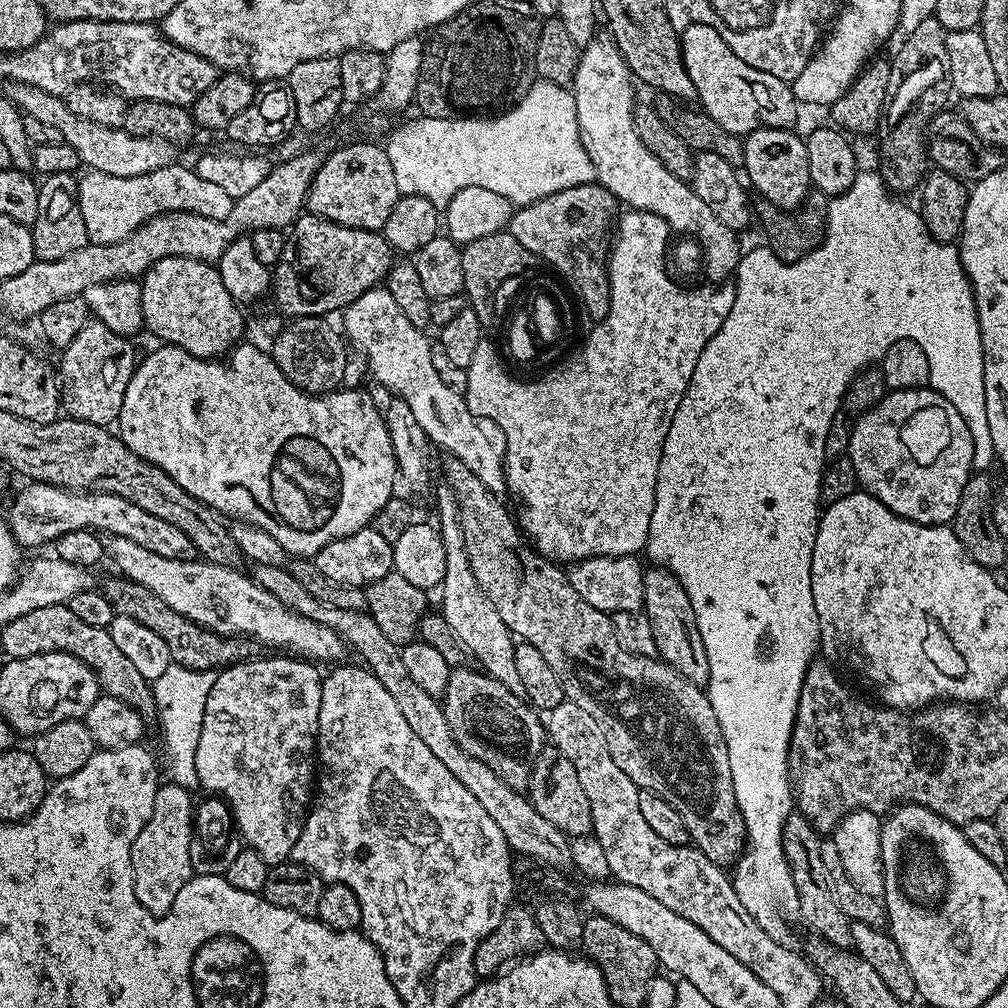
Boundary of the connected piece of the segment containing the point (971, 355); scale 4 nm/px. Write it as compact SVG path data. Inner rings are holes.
M857 171L854 182L850 186L850 190L846 190L842 194L838 194L829 199L827 224L824 228L823 239L815 249L806 253L804 257L796 262L787 264L784 261L780 261L767 246L752 248L749 252L747 249L747 251L741 255L740 261L736 264L736 271L734 273L734 287L736 290L736 293L734 294L734 306L730 306L730 314L726 314L726 322L722 322L722 326L718 326L718 334L714 334L714 338L710 338L710 342L706 342L702 354L698 354L698 366L694 366L694 374L690 378L690 386L686 390L686 394L682 398L678 410L674 410L674 418L670 422L670 430L666 434L666 442L662 446L662 458L658 462L658 482L656 483L656 493L654 494L654 514L650 518L650 534L648 535L648 543L646 545L646 556L649 556L649 558L652 559L649 561L655 562L659 567L669 568L669 570L676 575L678 582L682 582L682 590L686 590L686 594L690 598L690 606L694 606L694 618L698 618L698 634L702 634L702 646L706 646L706 658L708 659L708 665L710 666L706 691L710 698L710 706L714 706L714 714L718 714L718 722L722 726L722 734L726 738L726 750L730 754L730 774L734 778L734 798L736 799L738 810L744 819L744 831L746 833L746 847L741 851L738 859L735 861L734 869L736 868L736 873L733 871L730 879L734 886L734 890L738 894L738 898L742 902L742 906L746 906L746 910L754 919L756 919L758 926L762 926L762 930L766 930L766 934L770 934L778 941L783 941L785 939L784 935L788 932L788 924L784 921L784 907L786 907L787 904L790 904L790 906L796 904L794 878L792 877L790 866L786 862L782 834L784 833L784 824L794 812L794 788L790 783L790 773L788 771L788 751L790 750L792 731L794 730L794 722L796 721L798 700L800 698L800 691L802 690L802 682L806 678L806 670L810 667L814 657L817 655L816 648L819 649L821 647L818 614L814 610L814 594L812 593L812 555L814 554L814 538L818 534L818 526L820 525L820 518L822 515L820 480L824 476L826 467L824 451L826 450L826 434L830 434L830 422L834 422L834 414L838 410L840 400L848 392L848 388L852 384L853 378L864 371L865 368L883 360L884 352L894 342L898 342L905 338L915 338L922 346L922 350L926 350L926 362L930 362L930 378L928 379L928 384L936 392L940 392L942 398L946 398L950 402L950 406L954 406L954 410L958 410L958 414L962 414L962 418L970 430L972 441L974 442L974 458L972 459L973 473L987 473L989 471L987 468L990 467L991 464L994 464L994 461L996 460L994 442L990 438L990 422L986 422L984 347L982 346L982 338L980 337L980 323L978 322L978 314L976 313L976 300L972 297L972 283L968 281L968 275L965 274L964 267L960 261L960 249L955 243L936 241L923 224L923 218L920 216L919 211L917 211L915 207L907 208L902 201L895 200L895 198L900 199L889 191L889 188L884 184L884 179L879 171Z

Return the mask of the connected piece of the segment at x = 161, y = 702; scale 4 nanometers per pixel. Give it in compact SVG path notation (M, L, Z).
M171 663L157 680L151 681L152 697L156 703L155 719L160 719L160 740L164 743L164 756L172 765L167 779L189 790L200 788L196 751L198 738L202 738L202 718L206 714L206 698L216 681L213 670L190 670L181 664Z

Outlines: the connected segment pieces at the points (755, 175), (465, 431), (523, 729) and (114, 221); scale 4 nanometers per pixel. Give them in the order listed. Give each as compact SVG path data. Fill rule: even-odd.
M759 128L743 137L743 171L748 172L747 183L756 187L759 196L787 210L799 209L812 188L810 162L806 162L806 146L804 140L794 133L787 128Z
M377 286L368 288L366 294L354 298L348 307L343 309L344 328L342 332L350 341L351 347L364 355L364 360L368 363L368 368L372 371L372 376L384 388L392 391L391 395L396 398L402 398L406 406L410 406L410 411L414 413L414 418L421 424L422 430L425 430L429 440L437 449L445 448L443 451L449 456L457 456L466 466L475 474L478 479L486 486L486 490L497 494L505 491L504 482L504 457L501 449L492 445L492 440L483 432L481 421L470 410L470 406L464 400L464 394L454 394L438 376L434 370L433 363L430 362L430 350L433 341L424 337L425 329L414 326L402 315L402 310L394 306L394 298L390 298L387 287Z
M453 667L449 671L442 697L446 722L450 722L450 730L458 746L462 746L466 754L478 758L478 762L486 762L486 766L490 766L490 770L494 770L494 774L498 774L498 778L502 778L502 782L506 782L511 788L527 789L528 780L532 777L533 756L546 746L545 721L538 715L537 709L521 697L515 696L506 686L502 686L502 682L483 670L472 668Z
M183 163L170 164L164 169L150 170L137 177L114 177L95 171L85 171L76 186L76 201L82 210L82 222L86 226L89 241L106 244L121 239L120 220L143 222L153 214L162 212L196 212L200 216L217 218L230 214L233 201L226 190L203 178L191 168L183 168Z

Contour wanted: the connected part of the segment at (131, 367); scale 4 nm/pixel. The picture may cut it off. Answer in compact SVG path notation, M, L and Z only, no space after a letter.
M89 318L78 330L78 338L63 348L58 376L62 381L62 408L71 419L105 426L111 425L111 420L119 421L122 398L126 398L126 386L138 363L132 343L129 337L114 334L110 326Z

